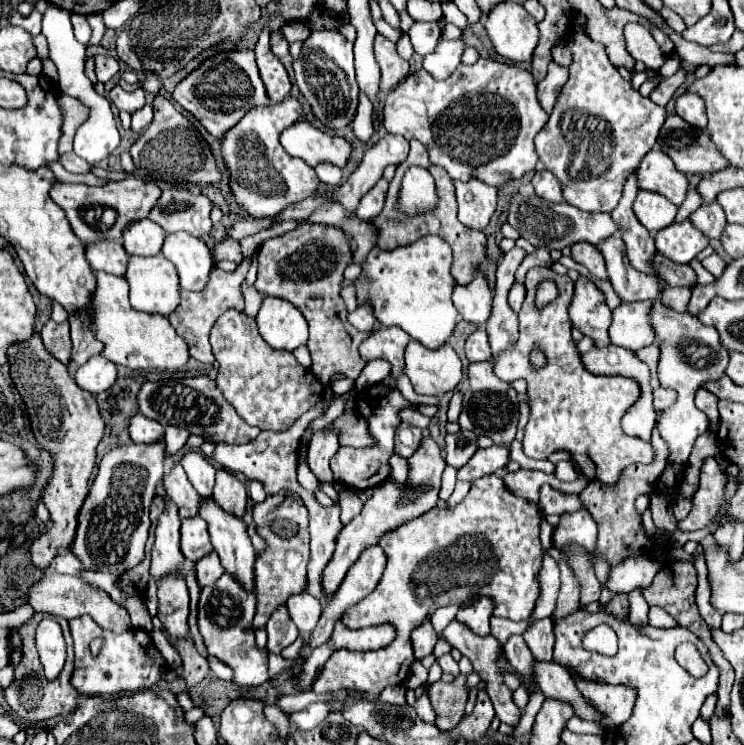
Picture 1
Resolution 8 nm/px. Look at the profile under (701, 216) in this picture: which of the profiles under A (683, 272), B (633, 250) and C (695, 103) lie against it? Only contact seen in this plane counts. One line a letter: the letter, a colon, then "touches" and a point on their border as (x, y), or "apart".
A: apart
B: apart
C: apart

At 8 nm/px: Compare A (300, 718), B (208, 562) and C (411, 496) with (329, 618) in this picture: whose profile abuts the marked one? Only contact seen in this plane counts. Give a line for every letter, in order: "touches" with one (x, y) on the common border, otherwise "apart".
A: apart
B: apart
C: touches (350, 567)

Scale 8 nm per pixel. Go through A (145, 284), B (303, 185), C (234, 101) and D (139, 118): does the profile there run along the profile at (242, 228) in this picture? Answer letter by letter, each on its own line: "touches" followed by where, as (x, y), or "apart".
A: apart
B: touches (259, 218)
C: apart
D: apart

